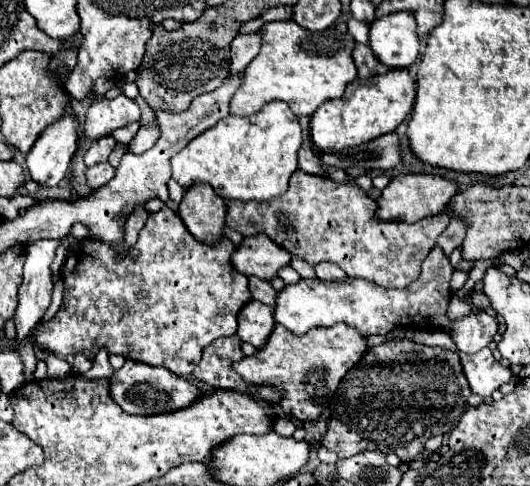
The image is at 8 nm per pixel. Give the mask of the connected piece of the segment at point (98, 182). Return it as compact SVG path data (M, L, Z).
M103 162L103 164L99 164L99 166L87 168L87 172L85 172L87 186L89 186L91 190L97 190L99 186L105 186L113 176L115 176L115 168L113 168L109 162Z

